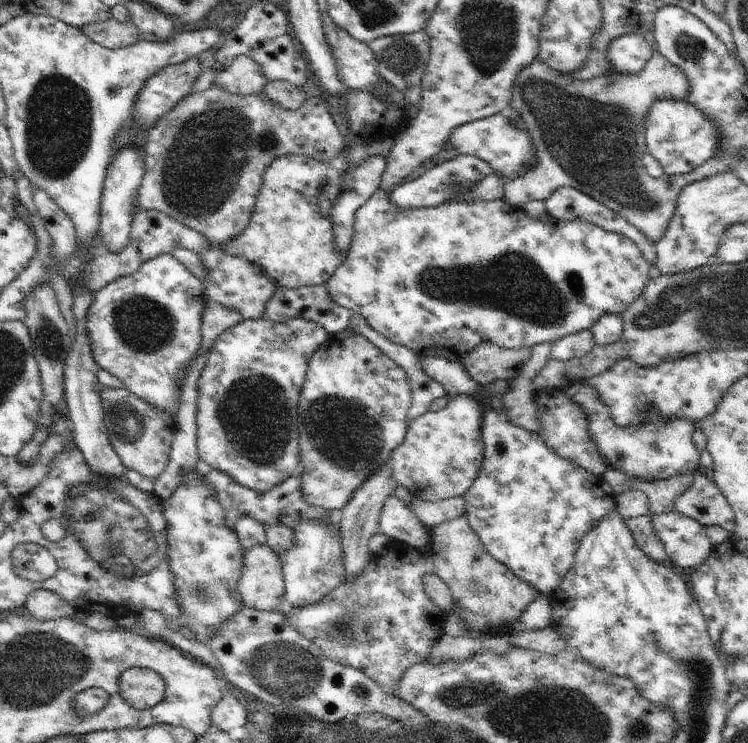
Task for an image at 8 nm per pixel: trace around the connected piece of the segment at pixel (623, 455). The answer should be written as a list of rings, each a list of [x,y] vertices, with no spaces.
[[[572,383],[567,385],[563,392],[587,413],[587,430],[598,452],[603,456],[606,468],[615,468],[628,477],[647,483],[686,473],[694,473],[695,476],[701,454],[693,439],[696,428],[690,419],[678,417],[665,421],[658,415],[644,423],[643,427],[620,426],[613,422],[609,406],[599,399],[599,394],[592,387]]]

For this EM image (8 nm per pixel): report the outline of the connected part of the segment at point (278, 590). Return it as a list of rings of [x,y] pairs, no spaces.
[[[255,545],[245,552],[238,590],[244,606],[257,611],[276,612],[285,595],[280,558],[266,545]]]

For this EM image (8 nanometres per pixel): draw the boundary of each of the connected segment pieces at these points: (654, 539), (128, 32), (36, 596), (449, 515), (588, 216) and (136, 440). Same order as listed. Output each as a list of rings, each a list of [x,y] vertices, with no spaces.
[[[650,514],[638,518],[628,518],[626,520],[627,527],[632,531],[635,543],[640,547],[648,558],[671,567],[664,543],[661,543],[660,537],[657,535],[653,518]]]
[[[113,16],[106,22],[89,22],[80,30],[95,43],[109,49],[129,47],[143,40],[142,31],[132,20],[118,22]]]
[[[36,589],[30,592],[20,610],[28,611],[39,621],[71,617],[76,612],[73,603],[66,602],[57,594],[44,589]]]
[[[413,496],[409,506],[417,514],[423,527],[430,532],[430,536],[432,536],[432,531],[443,522],[459,519],[465,514],[464,497],[450,497],[433,503]]]
[[[558,187],[555,191],[552,191],[552,194],[545,200],[545,207],[550,216],[554,217],[556,220],[575,221],[576,219],[581,219],[587,223],[599,226],[605,231],[615,232],[629,238],[634,244],[639,246],[639,249],[648,259],[648,262],[654,264],[655,245],[651,245],[644,234],[642,234],[642,232],[640,232],[633,224],[630,224],[630,222],[628,222],[628,220],[620,213],[617,213],[605,204],[598,202],[595,198],[592,198],[592,196],[588,196],[572,187]]]
[[[103,387],[100,393],[104,422],[111,445],[127,471],[139,472],[149,479],[158,478],[168,465],[175,431],[175,416],[170,411],[142,400],[128,389]]]

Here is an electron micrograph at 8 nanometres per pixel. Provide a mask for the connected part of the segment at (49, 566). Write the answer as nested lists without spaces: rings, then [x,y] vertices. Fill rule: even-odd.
[[[34,543],[19,544],[12,551],[11,564],[19,577],[39,583],[57,571],[57,562],[52,553]]]

